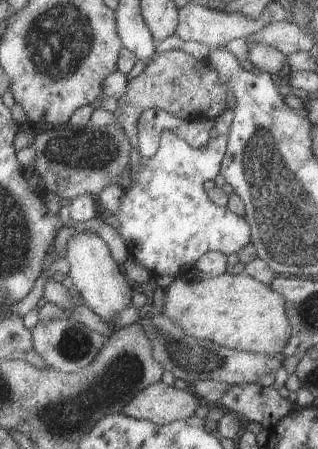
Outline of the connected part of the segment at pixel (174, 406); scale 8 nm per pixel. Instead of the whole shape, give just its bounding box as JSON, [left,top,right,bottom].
[121,381,198,426]

